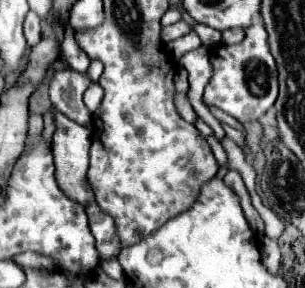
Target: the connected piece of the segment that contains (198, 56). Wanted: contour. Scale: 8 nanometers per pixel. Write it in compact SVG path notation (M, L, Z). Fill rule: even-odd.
M198 48L198 50L190 50L186 52L180 60L178 60L180 66L184 66L190 74L190 92L188 92L188 98L190 98L190 104L192 108L196 110L196 114L214 130L214 136L218 142L224 140L224 130L220 126L220 122L210 114L208 106L202 104L202 94L204 94L204 88L212 76L212 68L210 68L210 54L208 50L204 48Z

